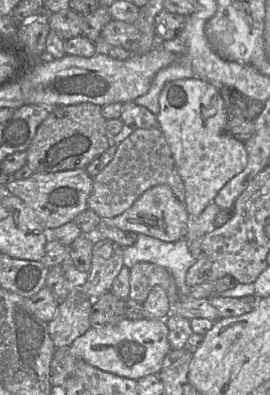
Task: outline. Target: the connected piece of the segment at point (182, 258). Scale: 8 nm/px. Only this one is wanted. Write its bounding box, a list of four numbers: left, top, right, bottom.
[123,234,196,297]

